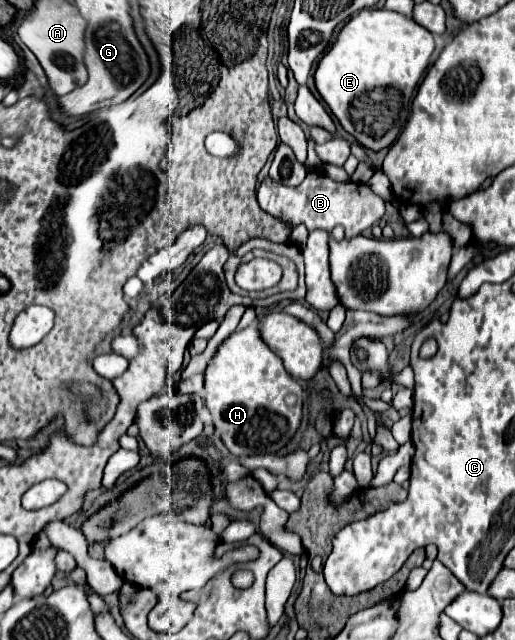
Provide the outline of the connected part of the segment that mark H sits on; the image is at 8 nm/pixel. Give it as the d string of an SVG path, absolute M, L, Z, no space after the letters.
M257 322L225 338L203 376L207 390L205 406L213 416L213 426L223 432L221 440L233 456L277 452L297 432L303 416L303 388L287 374L281 358L261 342Z

